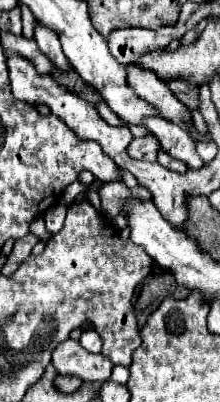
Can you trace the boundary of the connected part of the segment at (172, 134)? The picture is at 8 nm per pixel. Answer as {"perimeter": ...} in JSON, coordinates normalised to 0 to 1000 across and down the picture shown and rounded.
{"perimeter":[[[686,294],[686,299],[668,299],[659,313],[686,333],[705,333],[723,343],[732,368],[777,393],[841,403],[877,423],[923,418],[923,398],[905,393],[905,383],[886,373],[886,348],[841,323],[823,323],[805,308],[759,303],[741,294]]]}

